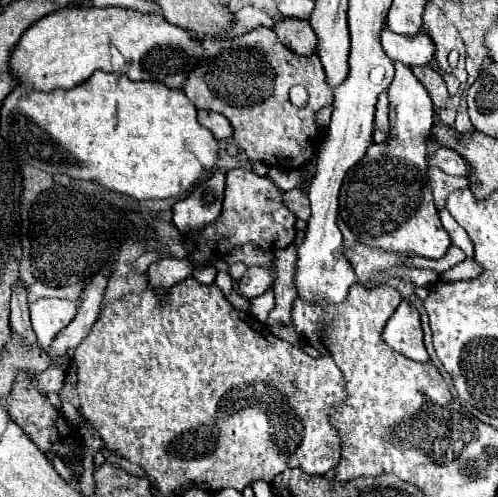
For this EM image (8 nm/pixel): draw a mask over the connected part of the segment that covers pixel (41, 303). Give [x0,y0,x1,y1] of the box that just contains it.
[29,299,77,366]

